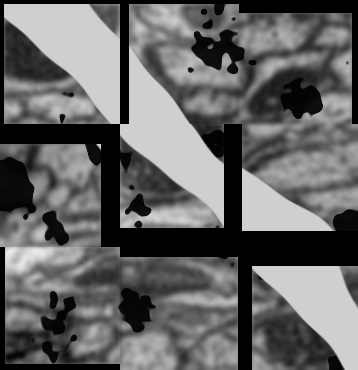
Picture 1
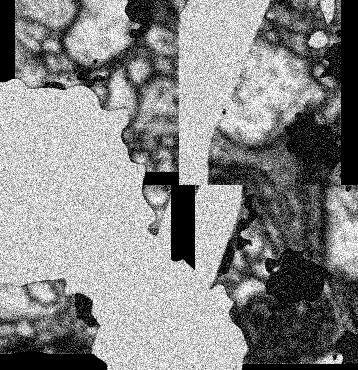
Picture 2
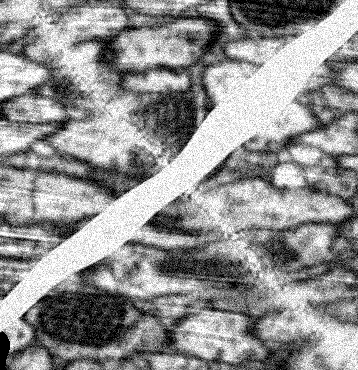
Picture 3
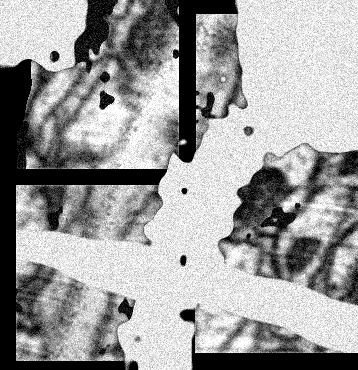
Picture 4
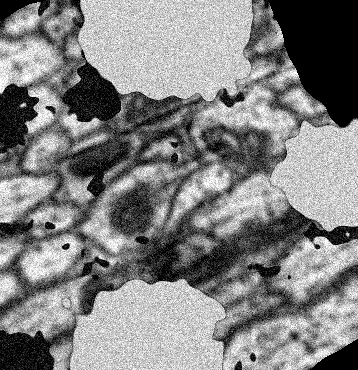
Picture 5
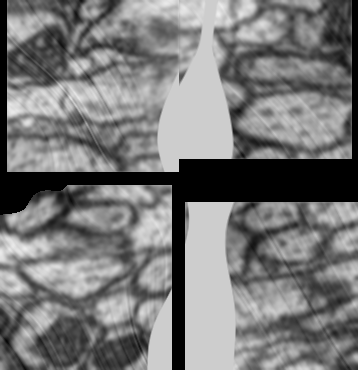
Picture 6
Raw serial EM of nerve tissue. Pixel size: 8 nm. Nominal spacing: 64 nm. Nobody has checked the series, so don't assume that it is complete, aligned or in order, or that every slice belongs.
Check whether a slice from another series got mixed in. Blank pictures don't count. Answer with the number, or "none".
2

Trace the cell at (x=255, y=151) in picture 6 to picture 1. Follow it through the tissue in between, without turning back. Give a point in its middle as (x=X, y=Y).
(x=336, y=108)

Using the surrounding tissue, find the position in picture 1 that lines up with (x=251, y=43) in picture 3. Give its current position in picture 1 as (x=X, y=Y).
(x=66, y=101)

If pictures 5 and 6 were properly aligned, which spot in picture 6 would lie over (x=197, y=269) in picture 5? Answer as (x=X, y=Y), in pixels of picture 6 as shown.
(x=133, y=116)

